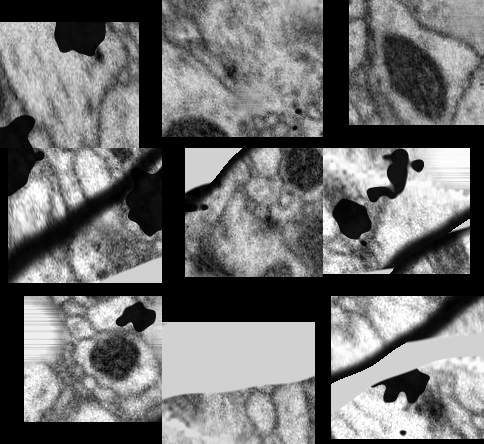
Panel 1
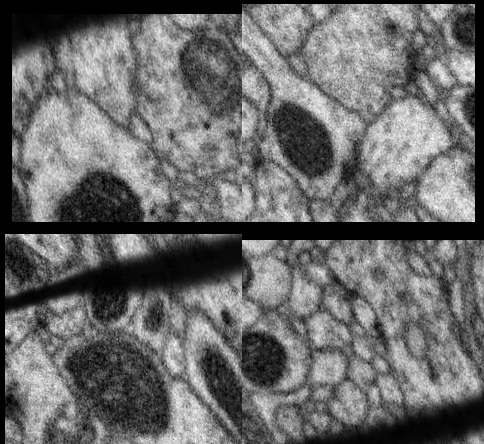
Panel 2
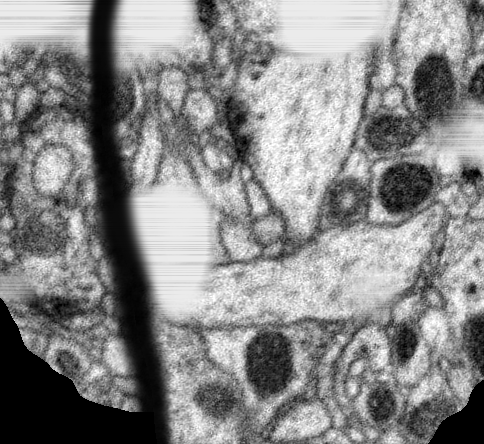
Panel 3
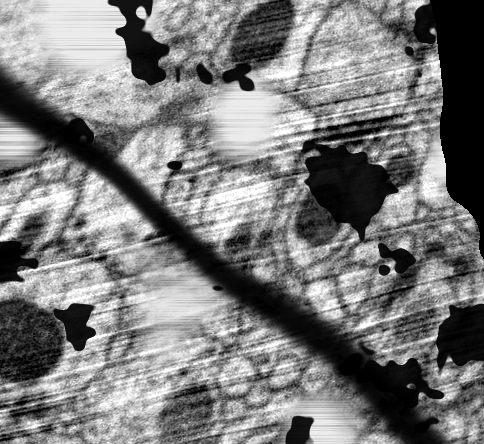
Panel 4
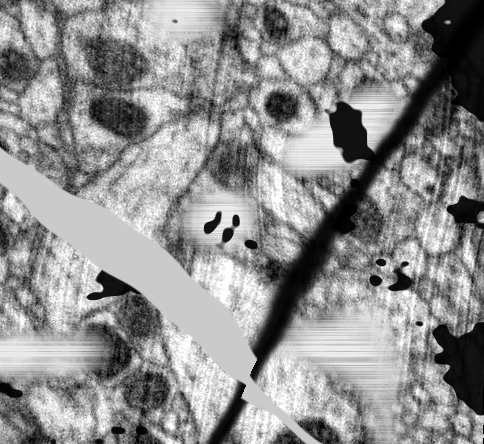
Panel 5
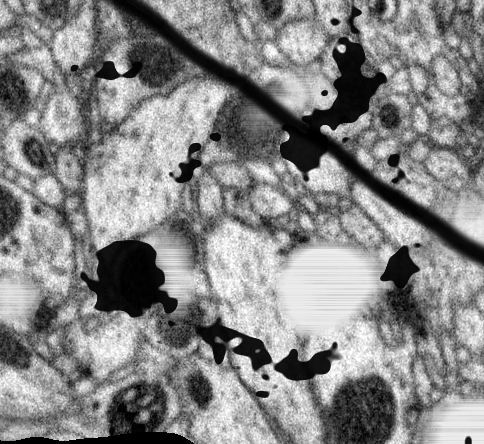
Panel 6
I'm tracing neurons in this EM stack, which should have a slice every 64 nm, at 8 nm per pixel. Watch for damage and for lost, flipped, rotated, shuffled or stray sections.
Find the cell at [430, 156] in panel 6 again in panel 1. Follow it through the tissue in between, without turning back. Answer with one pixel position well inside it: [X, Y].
[92, 269]

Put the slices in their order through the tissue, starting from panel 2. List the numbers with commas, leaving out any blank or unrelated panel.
2, 4, 1, 3, 5, 6

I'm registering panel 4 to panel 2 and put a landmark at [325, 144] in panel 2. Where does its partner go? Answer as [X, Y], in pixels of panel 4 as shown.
[263, 52]

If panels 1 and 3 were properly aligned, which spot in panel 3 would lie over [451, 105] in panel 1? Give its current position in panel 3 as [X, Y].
[265, 334]

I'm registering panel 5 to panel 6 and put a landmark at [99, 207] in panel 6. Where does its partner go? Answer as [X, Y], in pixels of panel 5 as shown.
[55, 284]

